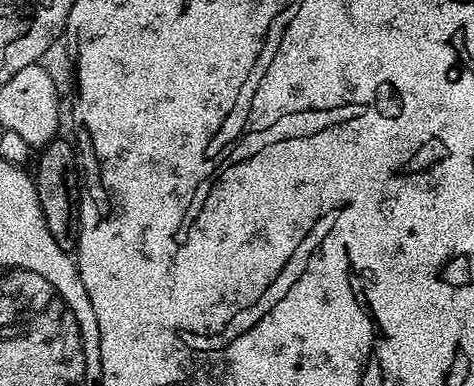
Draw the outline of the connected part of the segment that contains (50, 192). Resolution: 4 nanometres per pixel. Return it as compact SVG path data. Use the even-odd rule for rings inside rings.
M57 136L46 143L39 151L40 159L34 169L34 181L38 192L38 204L42 208L42 216L46 216L46 228L50 228L50 236L54 236L58 248L69 252L75 251L80 244L80 168L78 165L78 151L71 141L63 136Z

